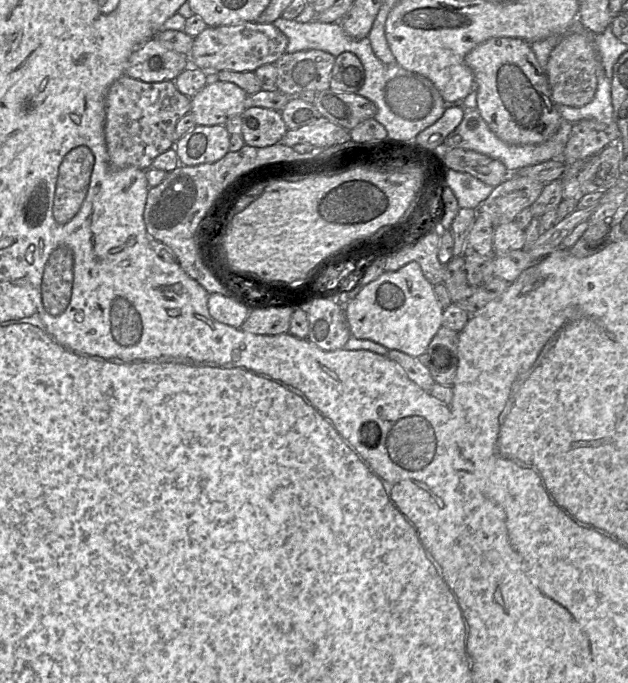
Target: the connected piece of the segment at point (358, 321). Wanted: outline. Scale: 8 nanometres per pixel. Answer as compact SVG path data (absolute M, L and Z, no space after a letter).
M412 261L397 271L384 271L364 286L344 307L344 314L351 336L418 358L442 327L443 309L434 293L434 286L426 280L420 265Z

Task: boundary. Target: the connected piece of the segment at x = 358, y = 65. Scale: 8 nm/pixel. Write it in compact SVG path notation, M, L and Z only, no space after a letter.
M351 52L338 55L330 73L330 89L356 93L363 83L364 68L359 58Z

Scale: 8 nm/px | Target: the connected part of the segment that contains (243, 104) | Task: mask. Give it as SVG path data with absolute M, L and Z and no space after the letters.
M216 81L206 84L191 98L190 112L196 125L224 125L226 121L241 115L250 105L250 96L231 82Z

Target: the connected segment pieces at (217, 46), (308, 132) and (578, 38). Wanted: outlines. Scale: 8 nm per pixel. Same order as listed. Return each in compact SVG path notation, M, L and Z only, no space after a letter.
M243 22L228 26L207 26L194 37L188 59L190 66L218 71L254 72L258 67L273 64L284 53L288 39L272 23Z
M327 120L323 124L309 124L288 130L279 143L289 147L300 143L309 143L314 147L330 147L349 140L349 131Z
M588 31L566 34L551 51L545 74L555 104L581 107L594 98L597 89L597 51L592 42L592 35Z

